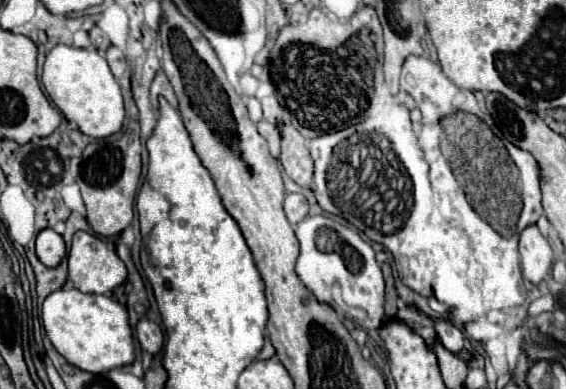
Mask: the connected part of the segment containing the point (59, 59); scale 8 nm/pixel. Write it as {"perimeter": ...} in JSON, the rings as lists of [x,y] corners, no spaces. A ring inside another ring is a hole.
{"perimeter":[[[55,45],[47,53],[41,79],[47,95],[63,111],[65,119],[75,123],[81,133],[93,139],[103,139],[117,133],[123,127],[125,107],[119,83],[113,77],[105,57],[101,57],[99,53],[69,45]]]}

